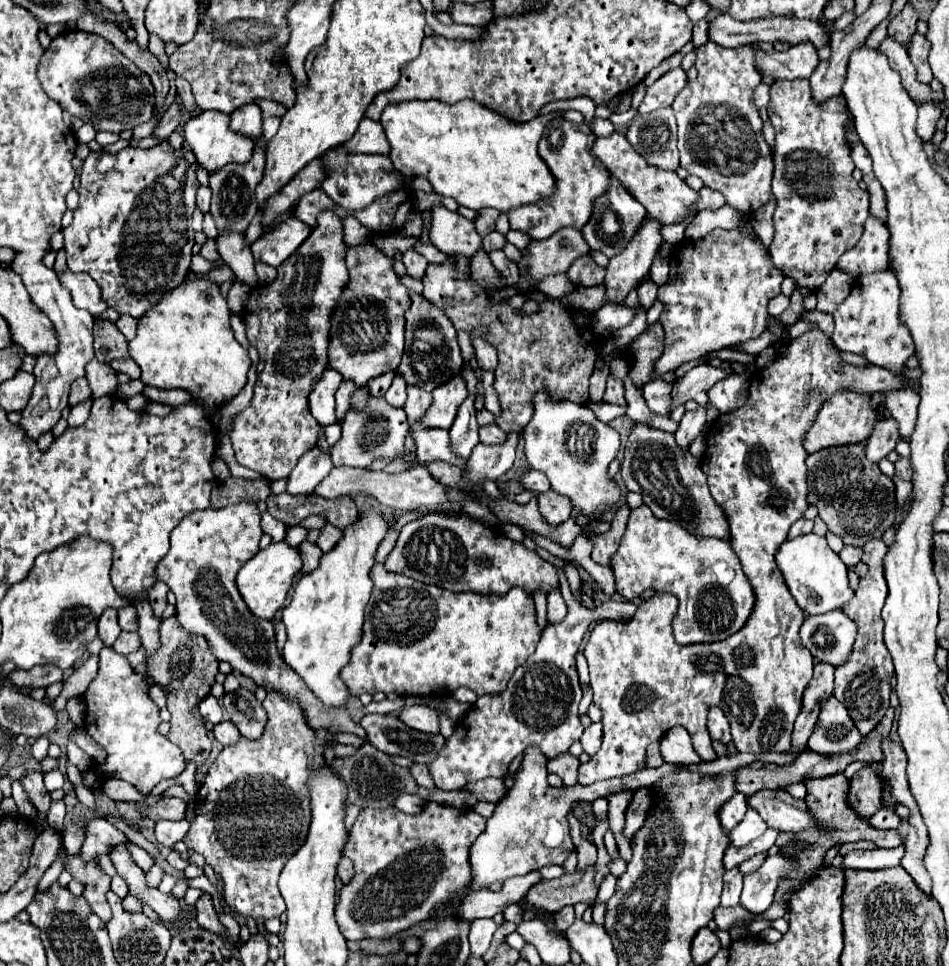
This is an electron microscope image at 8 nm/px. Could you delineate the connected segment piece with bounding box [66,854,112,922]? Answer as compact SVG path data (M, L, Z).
M80 854L66 858L66 870L72 872L72 876L86 886L84 896L86 896L86 902L90 904L90 908L102 918L102 922L110 922L112 912L110 912L110 906L104 896L110 890L110 876L102 874L100 868L94 864L94 860L84 864Z

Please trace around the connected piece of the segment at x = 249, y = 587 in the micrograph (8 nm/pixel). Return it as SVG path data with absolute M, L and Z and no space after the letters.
M284 540L270 544L268 548L260 550L254 558L250 558L238 572L236 576L236 586L238 592L242 594L248 610L264 620L272 620L274 614L282 608L284 600L286 600L286 592L292 586L294 576L302 570L302 560L296 548L288 546Z

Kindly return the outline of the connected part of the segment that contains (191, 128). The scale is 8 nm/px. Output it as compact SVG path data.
M206 110L198 118L190 118L184 126L182 136L184 136L186 144L190 146L190 150L196 154L200 168L204 168L208 174L214 174L214 172L222 170L230 162L244 164L244 162L250 160L250 156L254 152L254 142L250 142L250 138L242 138L242 134L234 134L228 128L228 120L230 120L228 114Z

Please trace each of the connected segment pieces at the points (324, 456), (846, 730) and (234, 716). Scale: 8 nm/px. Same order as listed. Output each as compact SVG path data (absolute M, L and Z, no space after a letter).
M314 446L308 450L296 464L296 468L290 472L288 480L288 494L312 494L312 490L322 482L322 478L328 476L332 470L332 460L328 452L322 452L320 446Z
M832 696L822 704L818 726L810 736L808 748L818 754L840 754L854 750L862 742L862 734L854 726L844 706Z
M240 688L234 694L224 694L222 704L228 712L228 718L234 722L234 726L240 730L244 738L256 740L262 736L268 718L266 718L266 710L252 692Z

